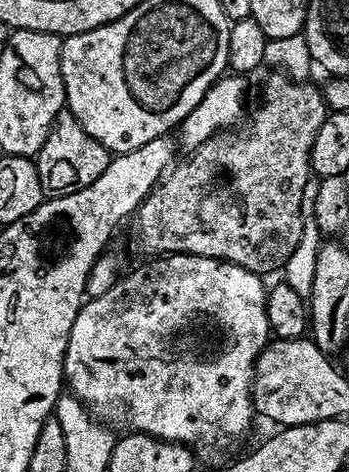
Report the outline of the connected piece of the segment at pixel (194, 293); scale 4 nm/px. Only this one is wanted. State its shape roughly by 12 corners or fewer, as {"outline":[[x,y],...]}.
{"outline":[[167,254],[87,299],[65,383],[202,452],[255,419],[263,277]]}

